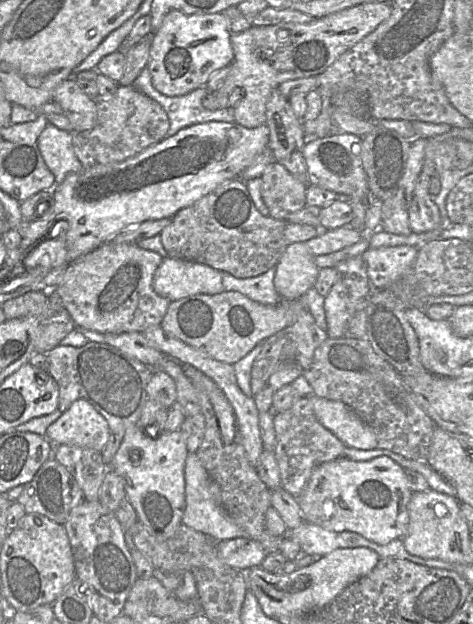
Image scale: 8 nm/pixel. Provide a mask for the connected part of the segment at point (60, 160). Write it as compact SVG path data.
M48 124L37 140L42 158L60 184L71 172L79 172L83 166L73 149L73 133Z

